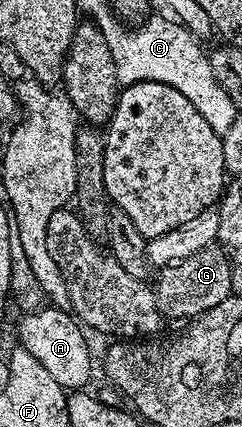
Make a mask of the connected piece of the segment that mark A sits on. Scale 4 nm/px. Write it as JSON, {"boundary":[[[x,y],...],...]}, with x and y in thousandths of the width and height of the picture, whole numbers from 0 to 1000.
{"boundary":[[[169,719],[91,735],[70,770],[74,806],[120,822],[264,913],[331,913],[355,904],[347,899],[376,878],[376,831],[343,785],[347,773],[281,726],[244,719],[194,721]]]}

